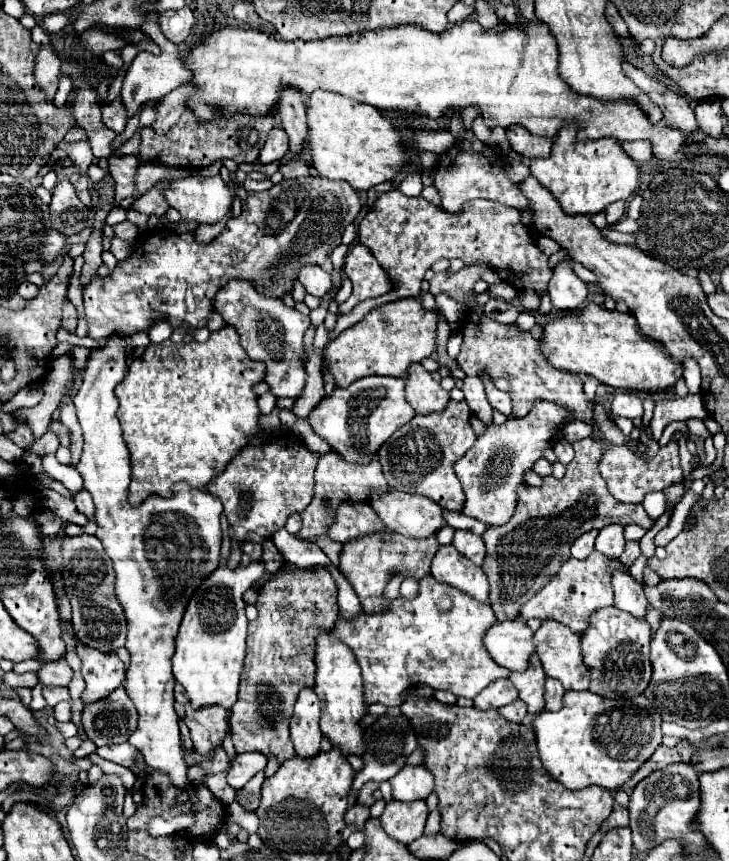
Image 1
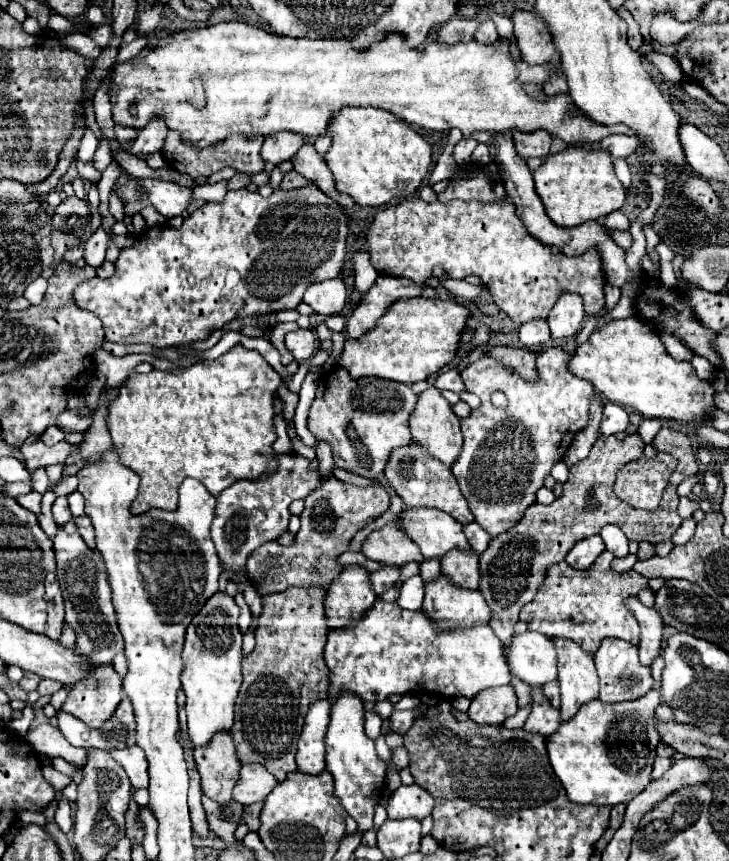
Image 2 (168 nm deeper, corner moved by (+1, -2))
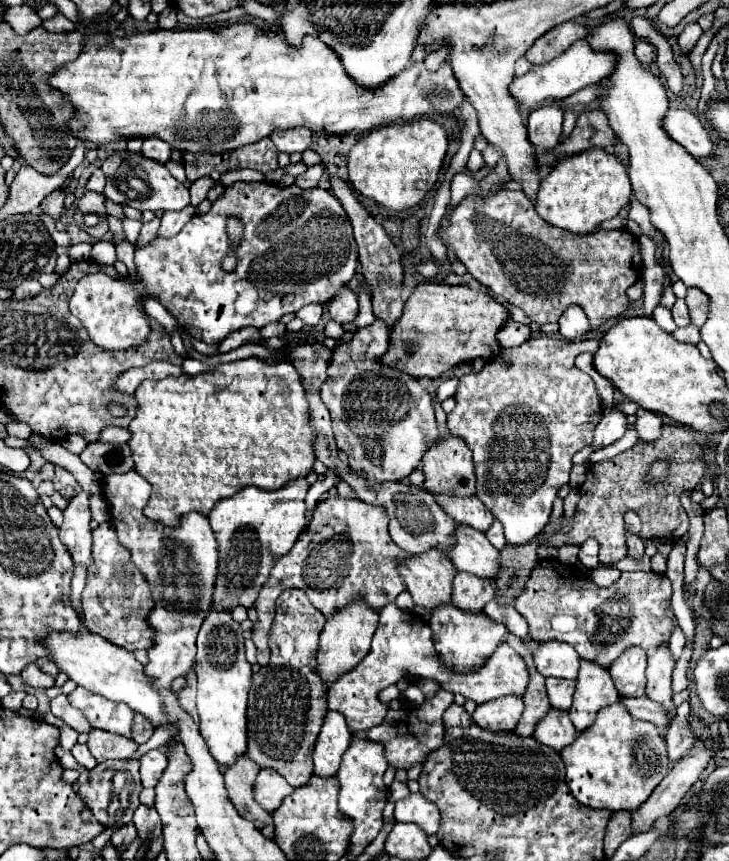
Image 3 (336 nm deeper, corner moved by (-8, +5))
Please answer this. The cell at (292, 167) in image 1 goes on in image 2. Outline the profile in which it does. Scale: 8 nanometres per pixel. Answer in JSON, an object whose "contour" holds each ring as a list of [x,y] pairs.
{"contour":[[[292,170],[292,172],[284,174],[284,180],[280,184],[280,190],[294,190],[294,188],[302,188],[306,184],[308,184],[308,180],[304,176],[300,176],[296,170]]]}

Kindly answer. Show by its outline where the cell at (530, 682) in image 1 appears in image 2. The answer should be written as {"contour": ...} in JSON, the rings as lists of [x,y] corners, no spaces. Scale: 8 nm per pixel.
{"contour":[[[534,688],[534,690],[532,690],[532,698],[534,698],[534,702],[532,702],[532,714],[528,716],[528,720],[526,720],[526,724],[524,724],[524,730],[548,738],[548,736],[552,736],[552,734],[560,728],[560,724],[562,724],[560,712],[550,706],[550,702],[542,696],[540,688]]]}

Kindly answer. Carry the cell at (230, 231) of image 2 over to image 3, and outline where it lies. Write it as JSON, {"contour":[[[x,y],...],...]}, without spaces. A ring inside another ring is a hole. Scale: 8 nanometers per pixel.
{"contour":[[[237,181],[237,183],[229,185],[229,187],[225,187],[225,193],[213,203],[213,207],[211,207],[207,213],[203,213],[203,215],[193,215],[191,221],[189,221],[175,237],[169,237],[169,239],[157,237],[157,239],[149,241],[145,247],[135,249],[135,271],[137,271],[135,277],[113,279],[113,277],[103,275],[103,273],[95,273],[95,275],[83,277],[83,279],[77,283],[77,287],[75,287],[75,291],[73,291],[73,297],[69,299],[69,311],[85,325],[85,329],[89,331],[93,343],[97,343],[99,347],[111,349],[111,351],[113,351],[113,349],[129,349],[129,347],[141,345],[141,343],[147,339],[147,335],[151,333],[151,325],[149,325],[149,319],[147,319],[147,313],[145,313],[143,307],[145,307],[147,297],[155,297],[155,299],[157,299],[161,305],[165,305],[165,309],[177,319],[177,323],[179,323],[185,331],[189,331],[195,339],[201,339],[201,341],[205,341],[205,343],[219,343],[219,341],[223,341],[231,331],[237,331],[237,329],[241,329],[241,327],[247,327],[247,325],[263,327],[263,325],[267,325],[267,323],[271,323],[271,321],[279,321],[285,313],[295,313],[295,311],[299,311],[299,309],[301,309],[303,305],[307,305],[307,303],[325,303],[325,301],[329,301],[329,299],[337,293],[339,285],[345,285],[347,281],[351,281],[351,277],[355,275],[355,269],[357,269],[357,261],[359,261],[359,257],[357,257],[357,243],[355,243],[355,239],[353,239],[353,227],[351,227],[351,223],[349,223],[349,217],[345,215],[343,205],[341,205],[329,191],[319,189],[319,187],[315,187],[315,189],[299,189],[299,187],[295,187],[295,185],[291,185],[291,187],[287,187],[287,189],[281,189],[281,187],[271,185],[271,183],[265,183],[265,181],[263,181],[263,183]],[[227,217],[237,217],[237,219],[243,223],[243,237],[241,237],[237,249],[233,249],[233,247],[229,245],[229,237],[227,237]],[[229,253],[233,253],[235,259],[237,259],[237,267],[235,267],[235,271],[231,271],[231,273],[227,273],[227,271],[221,269],[221,263],[223,263],[223,259],[225,259]]]}

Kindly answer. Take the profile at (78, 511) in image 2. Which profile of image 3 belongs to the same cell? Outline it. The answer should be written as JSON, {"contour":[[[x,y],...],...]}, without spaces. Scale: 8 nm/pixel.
{"contour":[[[91,495],[91,497],[89,497],[89,507],[91,507],[91,517],[93,517],[93,521],[97,521],[97,523],[109,521],[109,511],[107,511],[105,497],[101,497],[101,495]]]}

